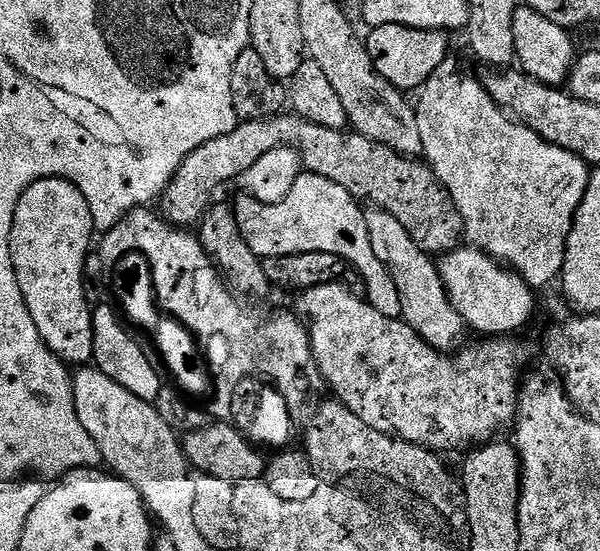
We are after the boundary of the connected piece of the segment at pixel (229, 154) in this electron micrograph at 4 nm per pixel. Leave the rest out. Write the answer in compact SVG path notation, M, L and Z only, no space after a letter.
M297 115L286 116L241 122L228 131L228 135L208 139L208 143L196 147L196 151L192 151L192 155L180 163L174 178L162 193L161 216L179 227L197 226L212 204L209 193L213 189L237 177L239 180L248 167L268 155L268 151L296 149L302 157L305 172L332 179L332 183L344 187L344 191L351 193L359 202L388 211L388 215L400 219L404 231L408 231L414 242L427 253L445 255L463 244L460 211L456 211L456 203L452 203L448 191L425 160L405 157L403 153L392 151L392 147L384 147L384 143L376 143L353 131L320 127Z

